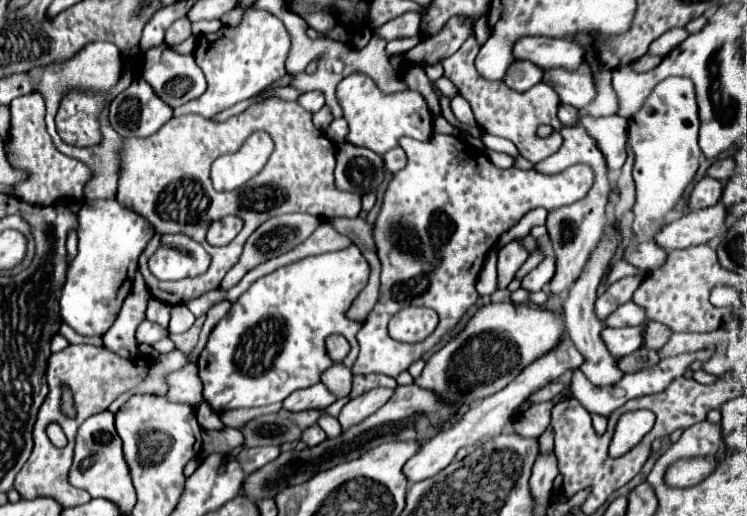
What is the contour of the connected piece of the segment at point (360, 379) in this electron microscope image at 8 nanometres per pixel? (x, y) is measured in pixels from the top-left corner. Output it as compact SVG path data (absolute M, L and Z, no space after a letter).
M370 374L370 376L352 376L352 392L350 398L356 398L372 388L396 388L396 380L390 376L382 376L382 374Z

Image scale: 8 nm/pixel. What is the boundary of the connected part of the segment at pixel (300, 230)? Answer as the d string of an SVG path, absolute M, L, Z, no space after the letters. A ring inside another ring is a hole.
M282 214L282 216L270 218L268 222L262 222L262 224L250 234L250 238L246 240L244 252L242 252L240 260L238 260L238 262L230 268L230 272L224 276L220 288L230 290L234 284L238 284L238 282L242 280L242 276L244 276L248 270L252 270L252 268L258 266L260 262L264 262L264 260L268 260L268 258L274 258L274 256L280 256L280 254L284 254L284 252L296 248L298 244L302 244L302 242L316 230L316 226L318 226L320 222L322 222L320 218L310 216L310 214Z

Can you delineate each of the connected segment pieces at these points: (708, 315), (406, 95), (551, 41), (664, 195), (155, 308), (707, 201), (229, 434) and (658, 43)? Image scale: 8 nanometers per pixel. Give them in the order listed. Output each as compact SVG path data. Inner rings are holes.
M706 244L664 251L666 262L642 280L640 288L632 296L632 302L644 308L650 320L660 322L674 332L712 332L718 329L722 325L722 316L726 316L728 310L714 308L708 302L708 296L714 286L728 284L728 270L718 264L716 252Z
M354 72L346 76L336 88L338 104L348 122L346 142L362 148L370 148L376 154L384 154L398 146L402 136L410 136L422 142L428 142L434 132L434 116L422 98L422 94L414 90L404 90L398 94L384 94L376 88L374 80L362 72Z
M524 38L514 46L514 58L530 60L540 68L562 66L566 70L578 70L584 60L584 50L566 38Z
M666 78L646 98L636 116L628 120L628 144L634 152L632 178L636 182L636 204L632 230L638 236L654 238L664 224L664 216L682 198L682 192L692 182L698 170L698 106L694 84L688 78Z
M150 298L148 302L148 310L146 310L146 320L160 324L162 328L168 328L168 320L170 320L170 306L166 306L160 300Z
M706 176L694 184L694 190L690 192L690 198L688 198L688 210L714 206L720 202L720 196L722 196L722 182Z
M222 428L222 432L206 432L202 434L202 452L230 452L232 448L238 448L242 444L242 432L236 432L236 428Z
M672 28L672 30L664 32L658 40L654 40L648 52L650 52L650 54L658 54L658 56L666 56L672 48L676 48L676 46L678 46L682 40L686 40L686 38L688 38L686 28Z

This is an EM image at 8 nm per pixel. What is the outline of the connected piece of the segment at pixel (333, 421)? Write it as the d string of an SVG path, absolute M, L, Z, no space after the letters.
M322 414L322 416L318 418L318 424L320 424L320 428L328 434L328 438L336 438L336 436L342 432L342 426L340 426L338 418L334 418L334 416L330 416L330 414Z

